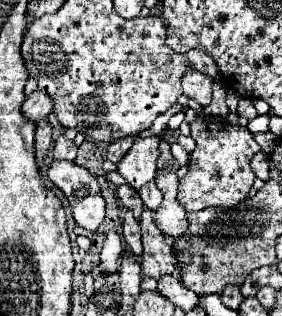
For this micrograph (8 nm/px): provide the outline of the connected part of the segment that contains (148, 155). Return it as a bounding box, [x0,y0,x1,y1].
[117,138,159,190]

